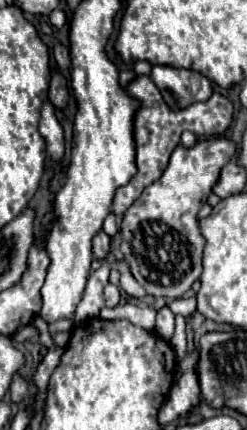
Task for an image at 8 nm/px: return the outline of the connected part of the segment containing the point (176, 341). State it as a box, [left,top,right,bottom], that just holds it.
[170,316,186,362]

